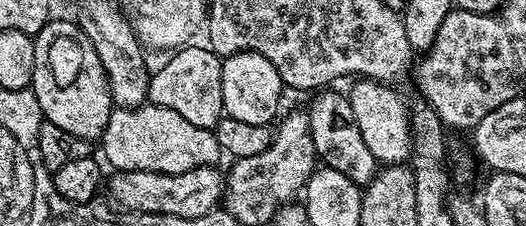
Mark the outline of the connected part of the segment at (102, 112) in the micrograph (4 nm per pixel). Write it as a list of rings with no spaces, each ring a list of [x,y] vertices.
[[[75,21],[49,22],[34,35],[34,76],[30,89],[40,105],[40,113],[47,121],[58,124],[70,136],[89,140],[100,140],[110,120],[112,111],[112,93],[94,52],[94,44],[82,32]]]

